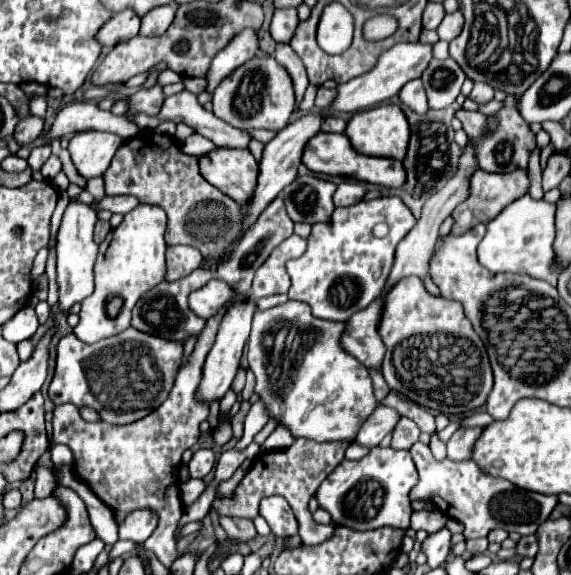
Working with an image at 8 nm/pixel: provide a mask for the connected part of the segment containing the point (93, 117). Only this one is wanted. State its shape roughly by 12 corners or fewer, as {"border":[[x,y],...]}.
{"border":[[91,103],[65,105],[43,139],[79,131],[111,131],[123,139],[139,133],[127,119]]}

